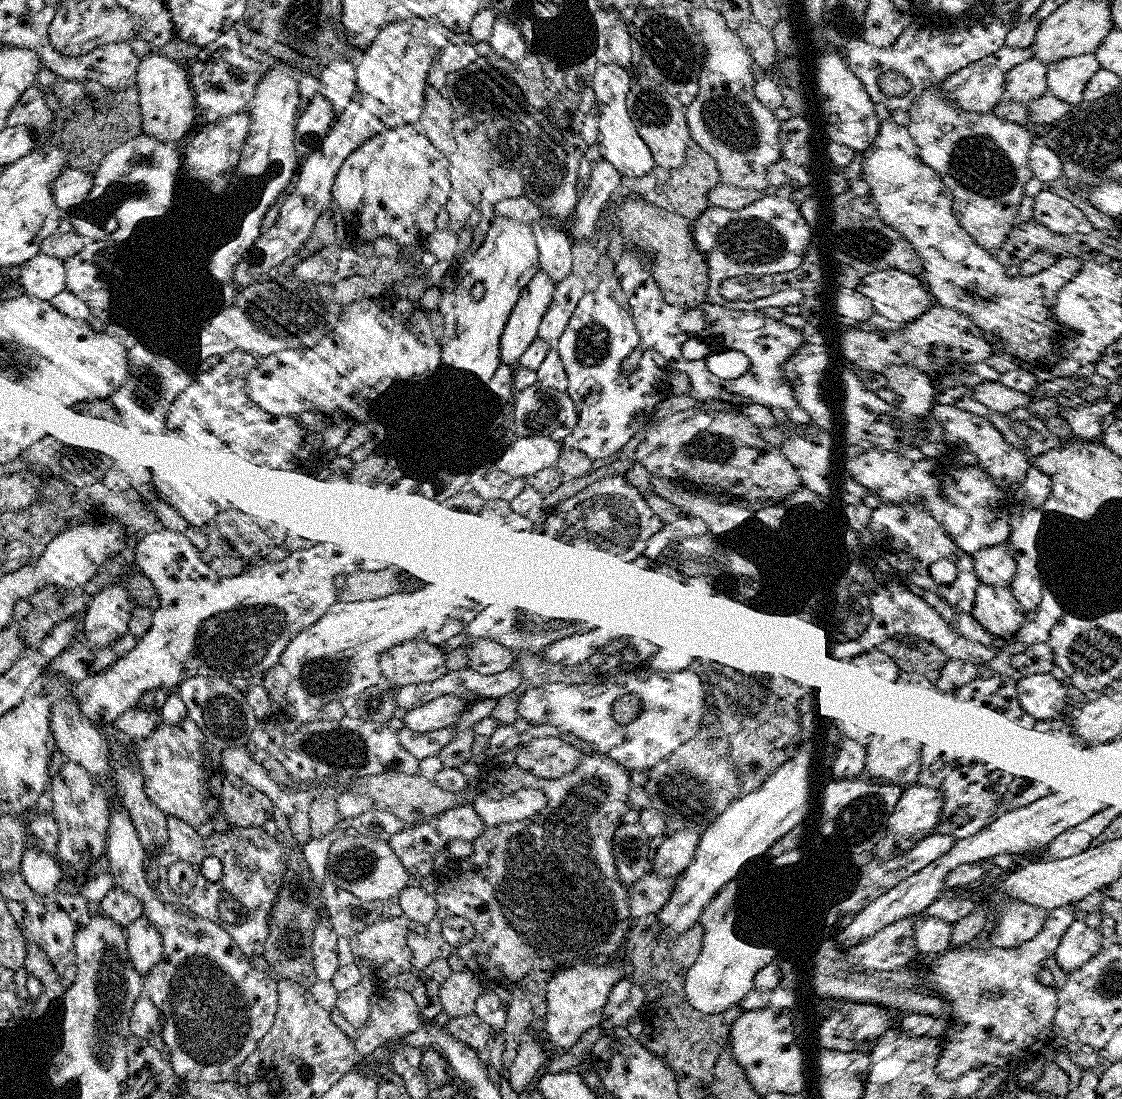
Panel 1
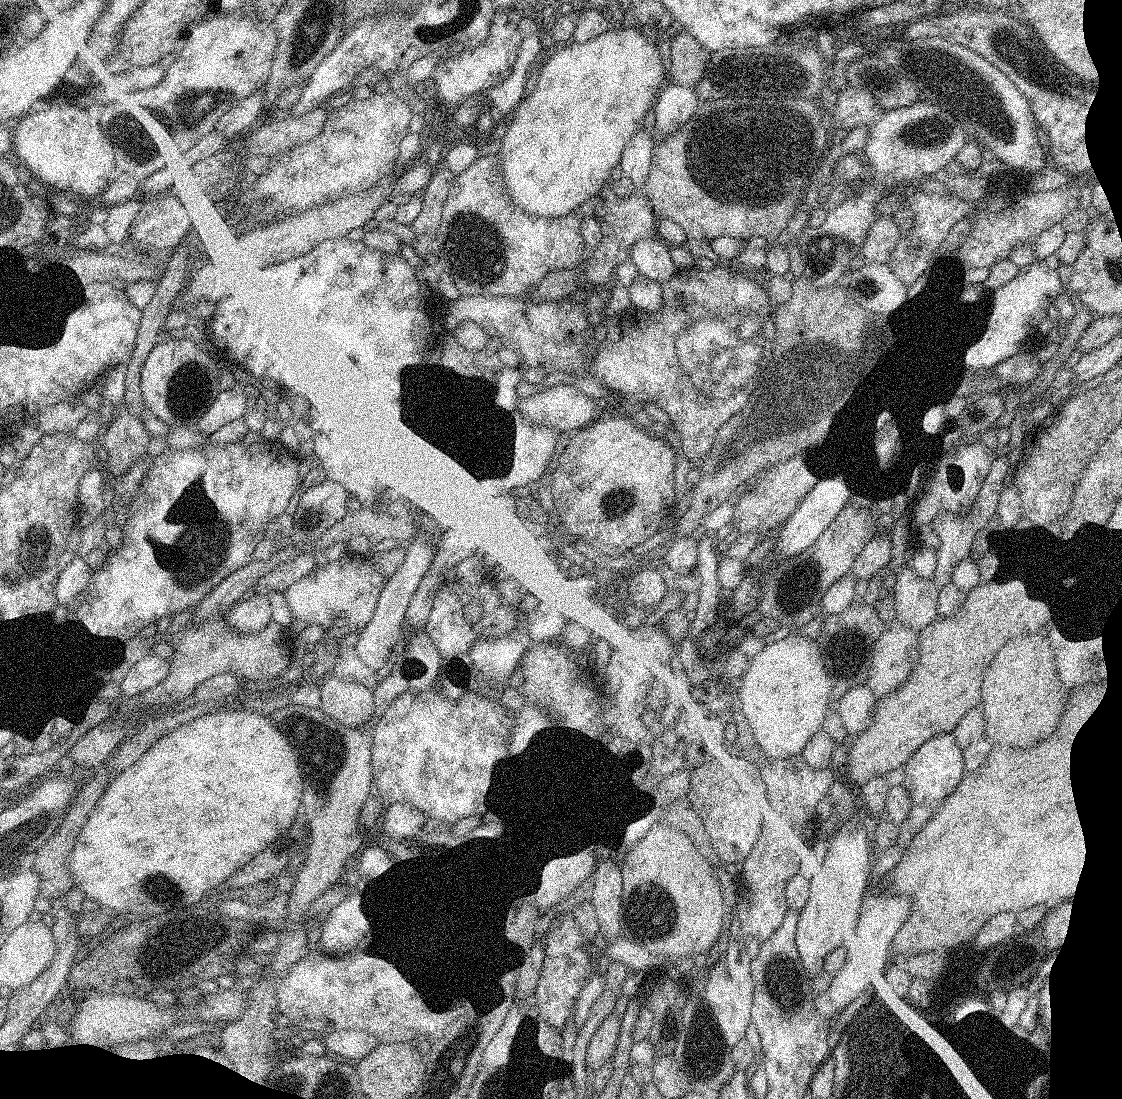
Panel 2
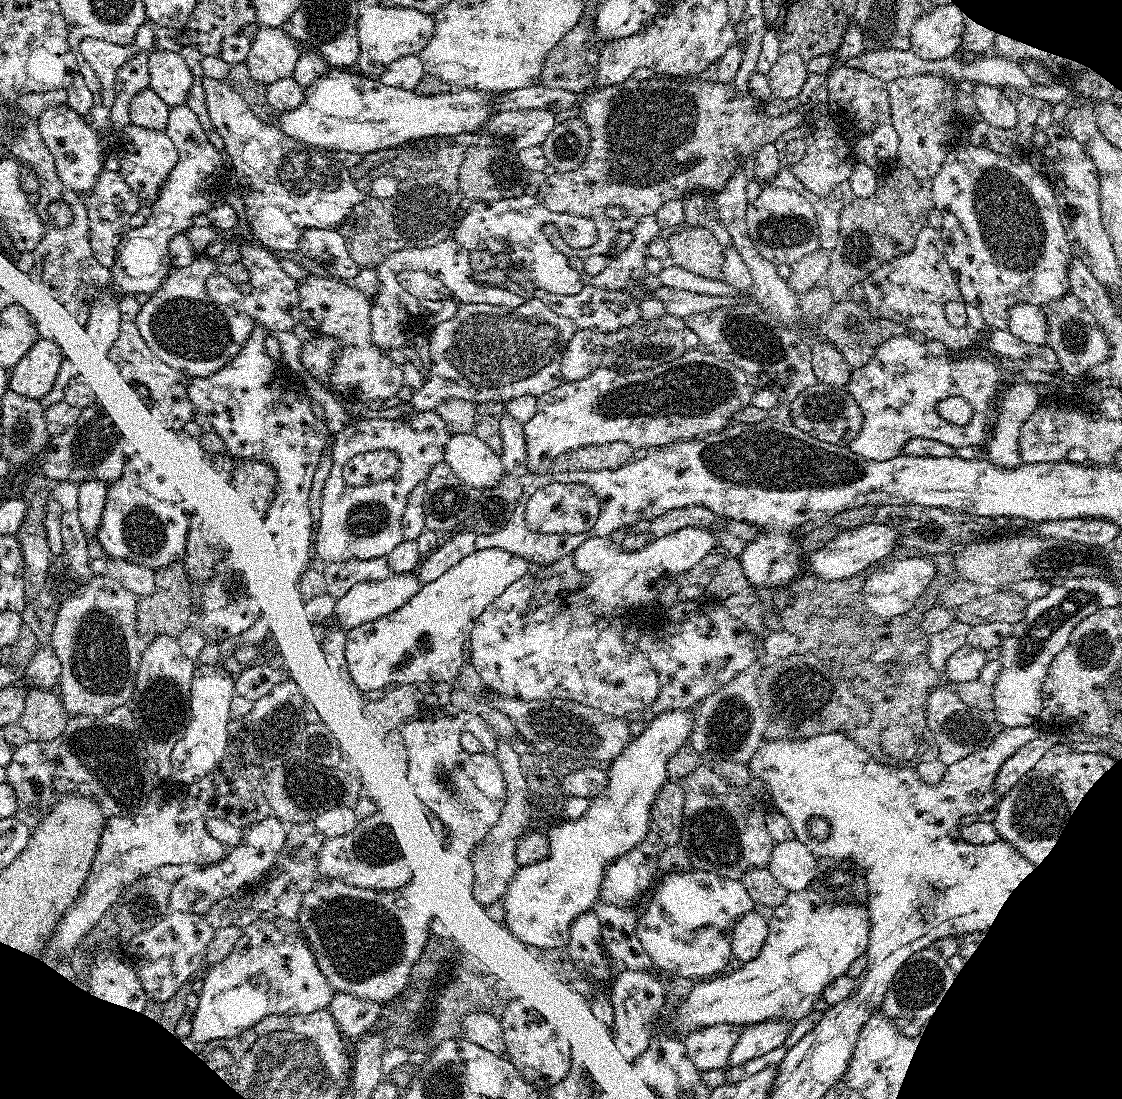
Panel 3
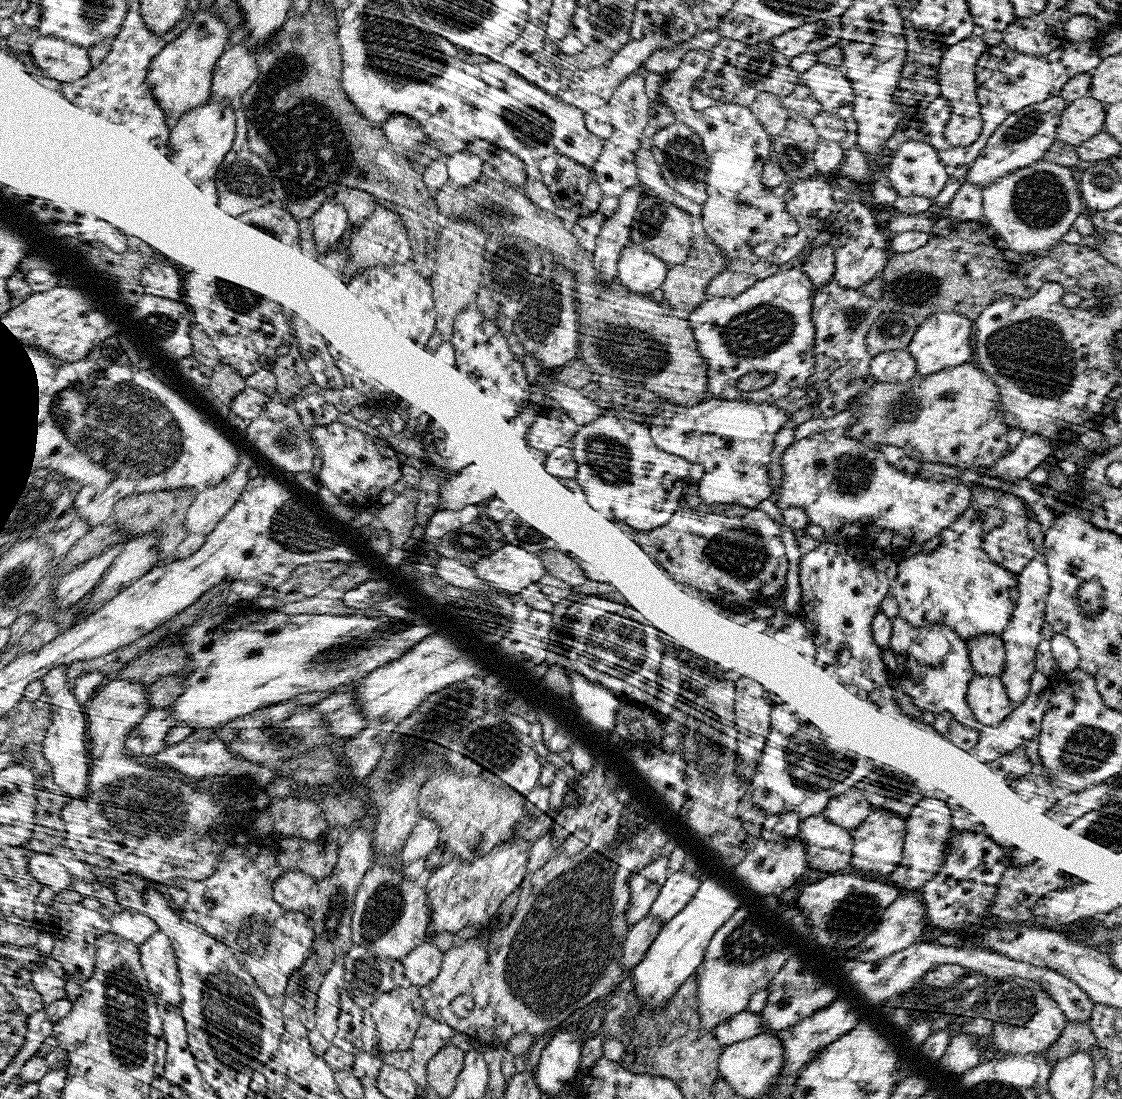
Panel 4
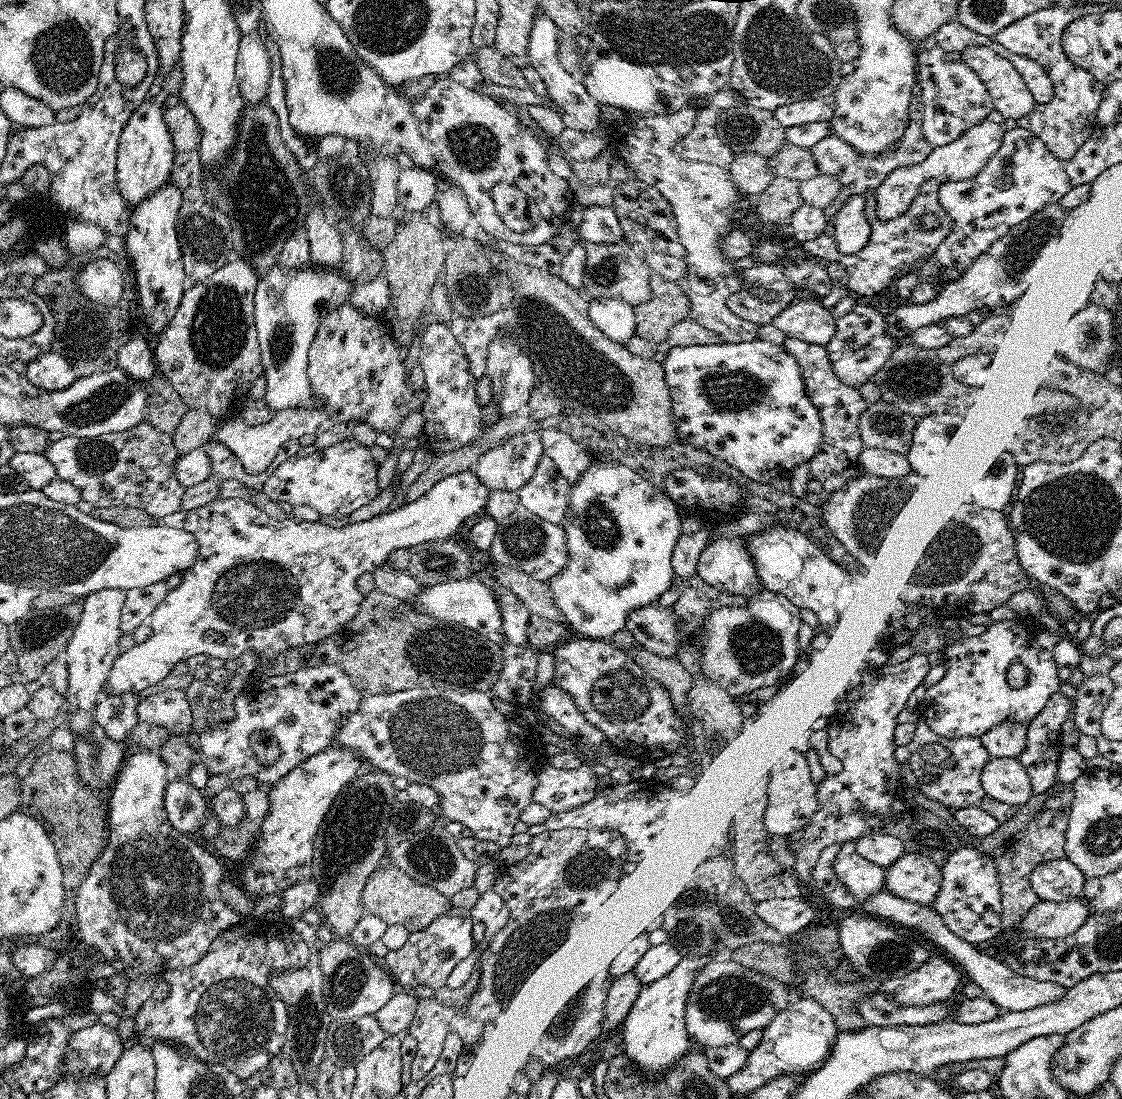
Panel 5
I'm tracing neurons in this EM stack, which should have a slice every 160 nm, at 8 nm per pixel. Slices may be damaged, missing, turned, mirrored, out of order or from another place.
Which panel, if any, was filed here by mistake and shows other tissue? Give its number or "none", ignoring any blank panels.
2

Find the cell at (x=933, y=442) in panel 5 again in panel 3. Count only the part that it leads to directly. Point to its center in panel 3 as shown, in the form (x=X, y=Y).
(x=33, y=375)

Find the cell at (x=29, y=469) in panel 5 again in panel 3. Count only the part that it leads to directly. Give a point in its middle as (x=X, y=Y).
(x=792, y=865)

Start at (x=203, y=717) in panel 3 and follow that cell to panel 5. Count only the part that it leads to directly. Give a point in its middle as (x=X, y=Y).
(x=616, y=319)

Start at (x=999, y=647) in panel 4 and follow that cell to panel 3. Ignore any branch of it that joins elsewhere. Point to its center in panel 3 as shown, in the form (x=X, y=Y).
(x=149, y=110)

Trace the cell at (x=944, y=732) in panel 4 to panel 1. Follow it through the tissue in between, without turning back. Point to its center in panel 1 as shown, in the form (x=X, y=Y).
(x=966, y=626)

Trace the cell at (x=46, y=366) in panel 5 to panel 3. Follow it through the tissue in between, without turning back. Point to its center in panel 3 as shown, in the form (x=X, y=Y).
(x=748, y=933)

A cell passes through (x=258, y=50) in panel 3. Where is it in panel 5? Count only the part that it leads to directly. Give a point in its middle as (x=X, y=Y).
(x=914, y=877)

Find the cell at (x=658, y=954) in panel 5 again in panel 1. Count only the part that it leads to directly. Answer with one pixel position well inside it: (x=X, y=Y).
(x=677, y=853)

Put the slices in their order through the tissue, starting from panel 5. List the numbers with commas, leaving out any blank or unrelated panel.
5, 4, 1, 3

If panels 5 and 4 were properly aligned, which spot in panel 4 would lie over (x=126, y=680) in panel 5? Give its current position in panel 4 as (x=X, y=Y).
(x=128, y=620)

